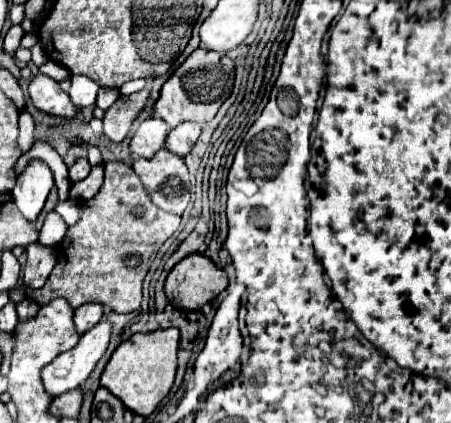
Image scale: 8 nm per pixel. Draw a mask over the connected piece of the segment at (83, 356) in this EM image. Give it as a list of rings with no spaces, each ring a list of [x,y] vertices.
[[[102,320],[94,328],[84,332],[80,342],[72,350],[60,354],[54,362],[50,362],[42,374],[48,394],[60,396],[68,390],[78,388],[96,368],[98,360],[104,356],[110,342],[110,334],[112,322]]]

